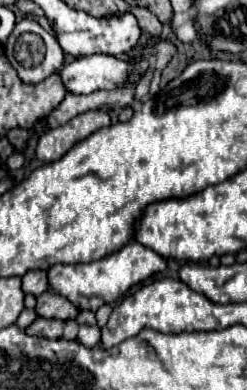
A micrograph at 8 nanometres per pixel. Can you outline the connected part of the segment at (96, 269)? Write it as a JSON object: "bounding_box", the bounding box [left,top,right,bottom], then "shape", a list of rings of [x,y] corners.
{"bounding_box":[49,240,167,310],"shape":[[[131,240],[121,250],[89,262],[89,264],[55,264],[49,270],[49,286],[53,292],[69,298],[79,310],[97,310],[103,304],[111,304],[117,298],[121,298],[131,286],[141,284],[149,276],[163,272],[167,268],[167,262],[163,256],[155,254],[153,250],[147,250],[139,242]]]}

